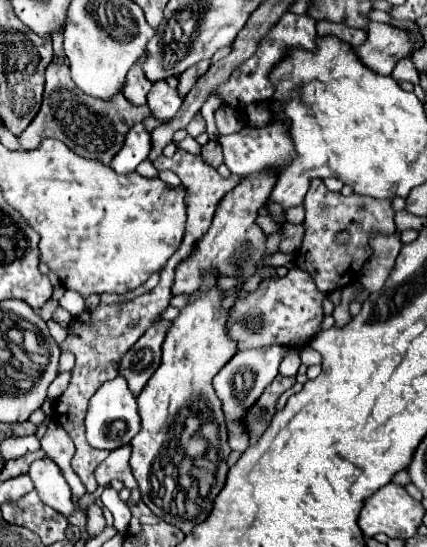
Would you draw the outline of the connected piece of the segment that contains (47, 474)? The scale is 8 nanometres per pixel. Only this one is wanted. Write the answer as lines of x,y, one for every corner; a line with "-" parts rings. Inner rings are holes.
50,458
32,462
28,474
44,504
50,504
54,510
62,512
64,516
70,516
74,512
74,506
70,500
72,496
70,486
66,484
60,468

